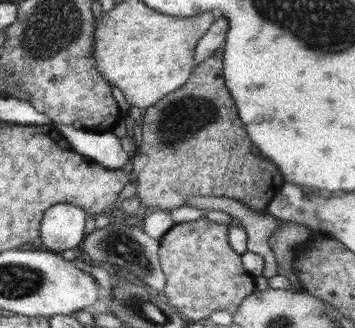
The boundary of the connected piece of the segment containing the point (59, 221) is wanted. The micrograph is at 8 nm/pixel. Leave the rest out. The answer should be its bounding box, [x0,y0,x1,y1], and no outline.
[40,204,87,252]

